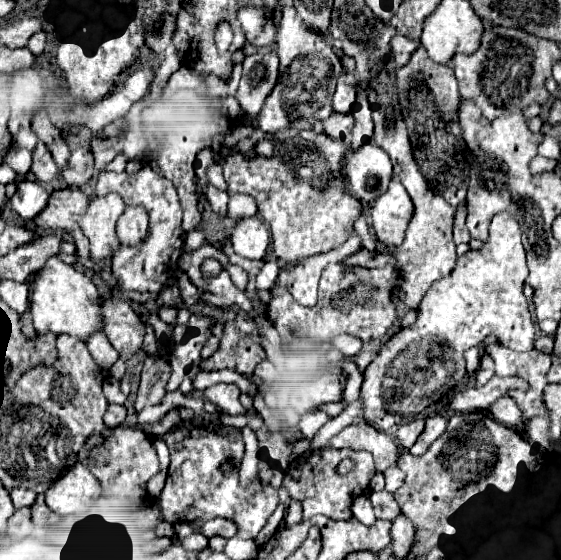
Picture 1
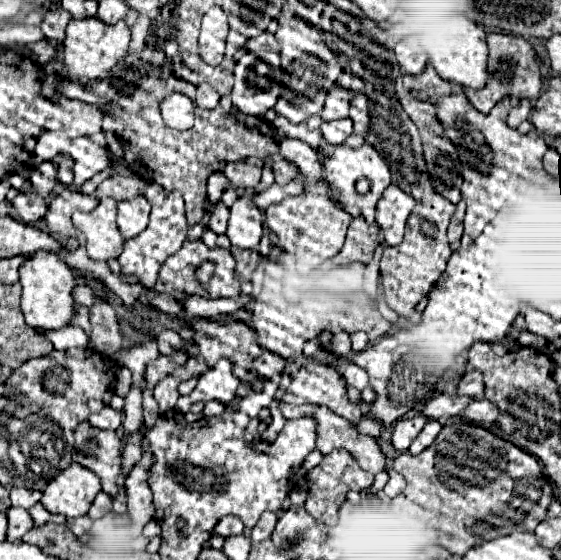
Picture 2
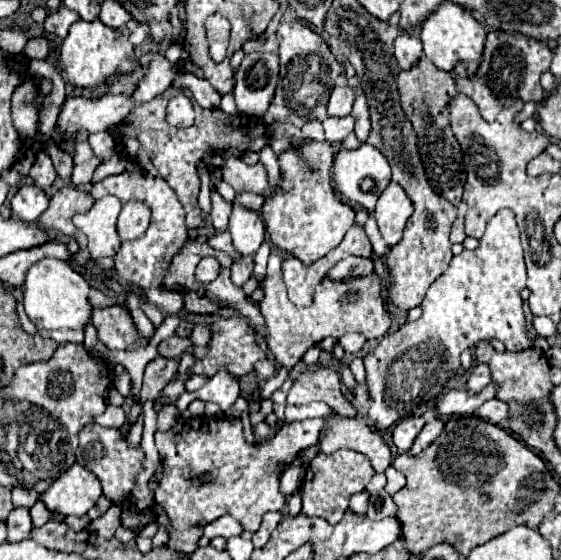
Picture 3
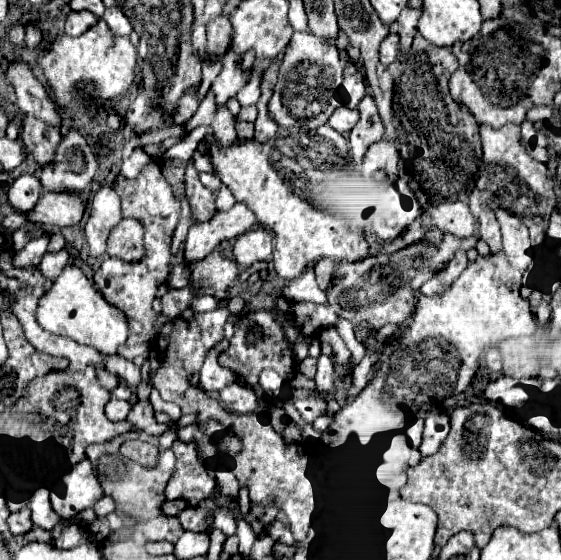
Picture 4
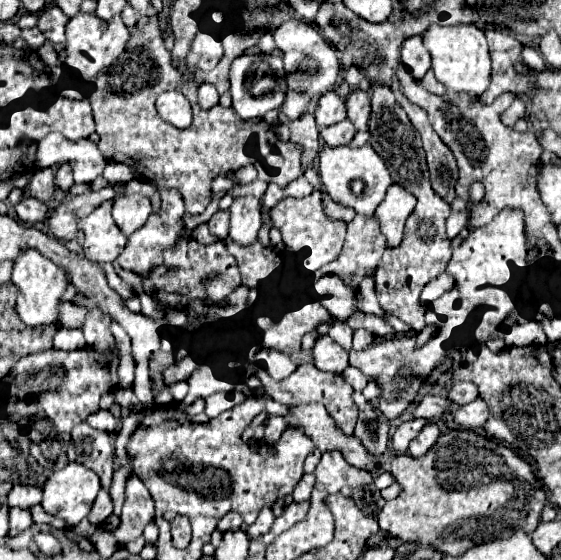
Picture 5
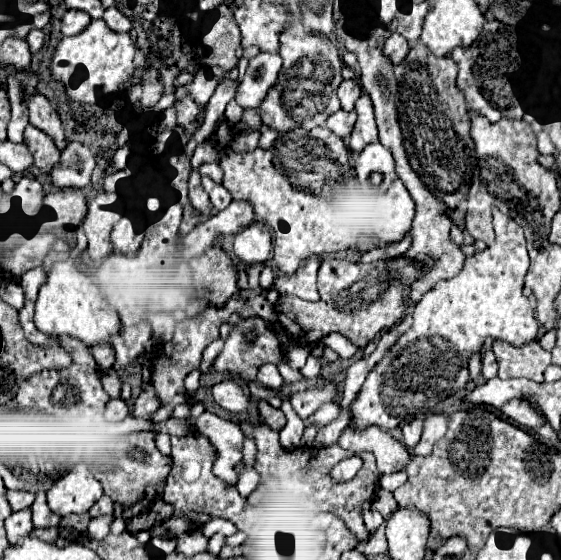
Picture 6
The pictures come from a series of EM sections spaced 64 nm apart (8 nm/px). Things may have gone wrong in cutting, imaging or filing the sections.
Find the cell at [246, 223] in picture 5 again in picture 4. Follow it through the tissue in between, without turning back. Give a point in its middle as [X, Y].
[254, 247]

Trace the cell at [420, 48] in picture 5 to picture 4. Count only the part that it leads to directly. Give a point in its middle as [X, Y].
[390, 45]

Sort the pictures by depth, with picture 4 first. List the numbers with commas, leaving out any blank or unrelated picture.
4, 6, 1, 3, 2, 5

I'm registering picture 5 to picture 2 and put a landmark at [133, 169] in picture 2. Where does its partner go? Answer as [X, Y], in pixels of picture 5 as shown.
[133, 169]

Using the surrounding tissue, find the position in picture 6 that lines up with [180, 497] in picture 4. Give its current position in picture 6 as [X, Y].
[180, 497]

